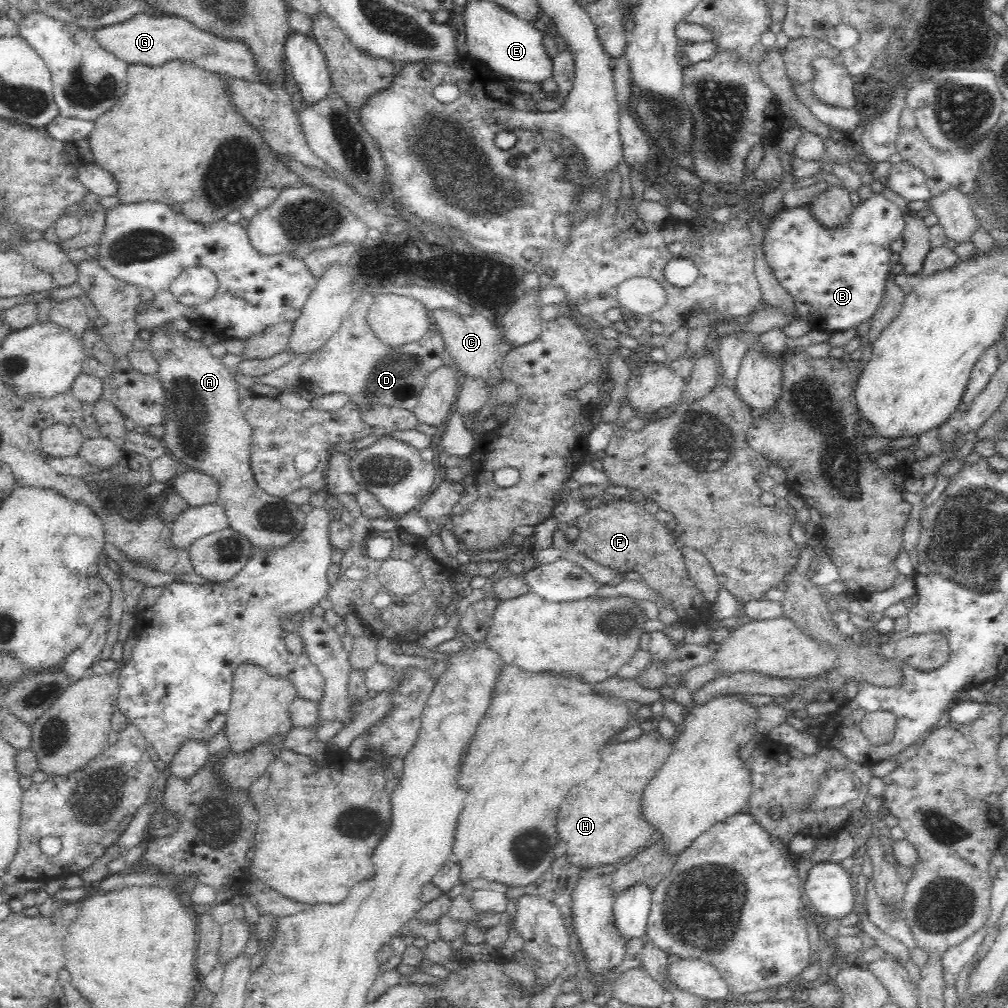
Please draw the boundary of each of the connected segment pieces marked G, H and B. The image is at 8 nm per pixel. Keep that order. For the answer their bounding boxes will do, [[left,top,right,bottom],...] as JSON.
[[93,13,261,81],[554,730,671,870],[759,193,906,334]]

